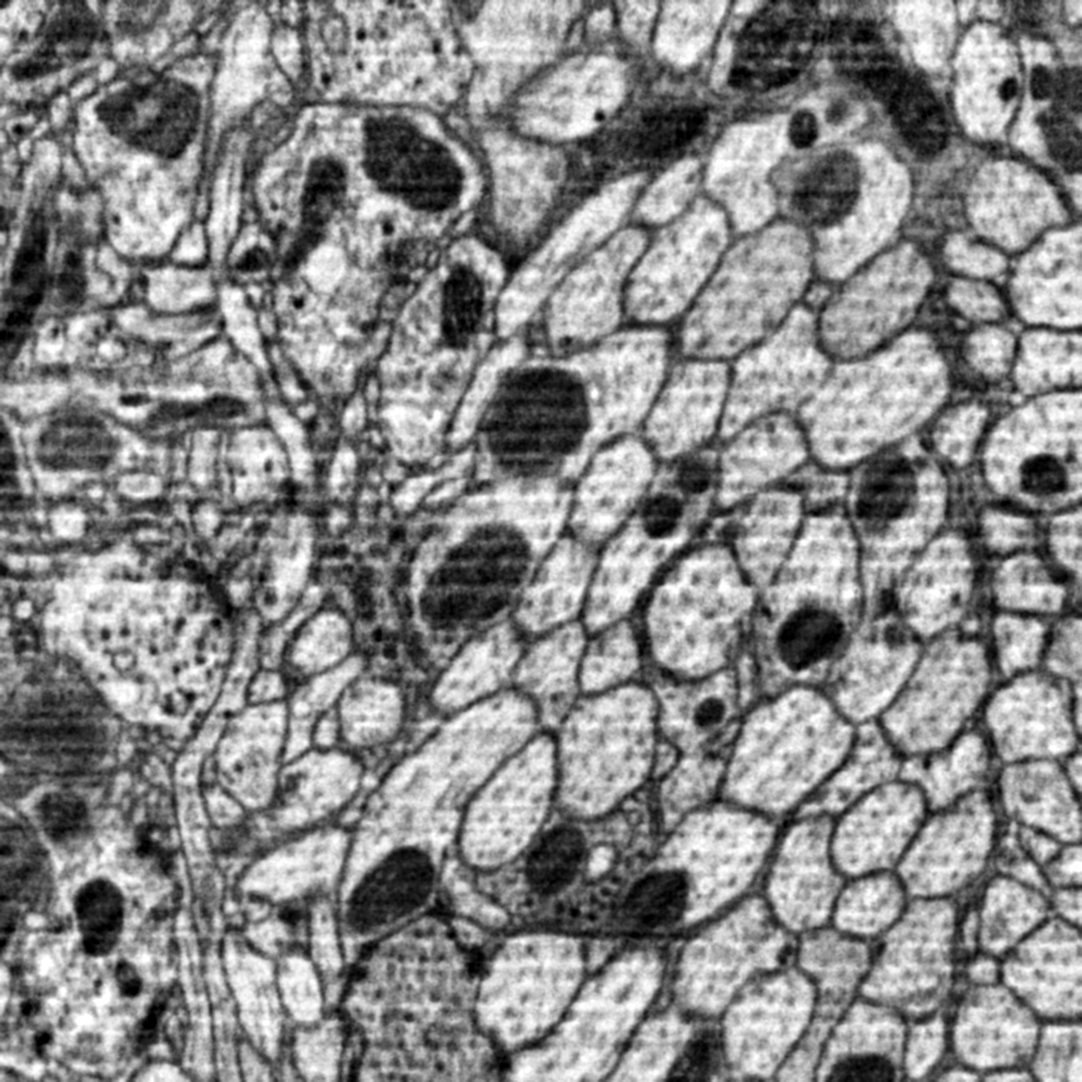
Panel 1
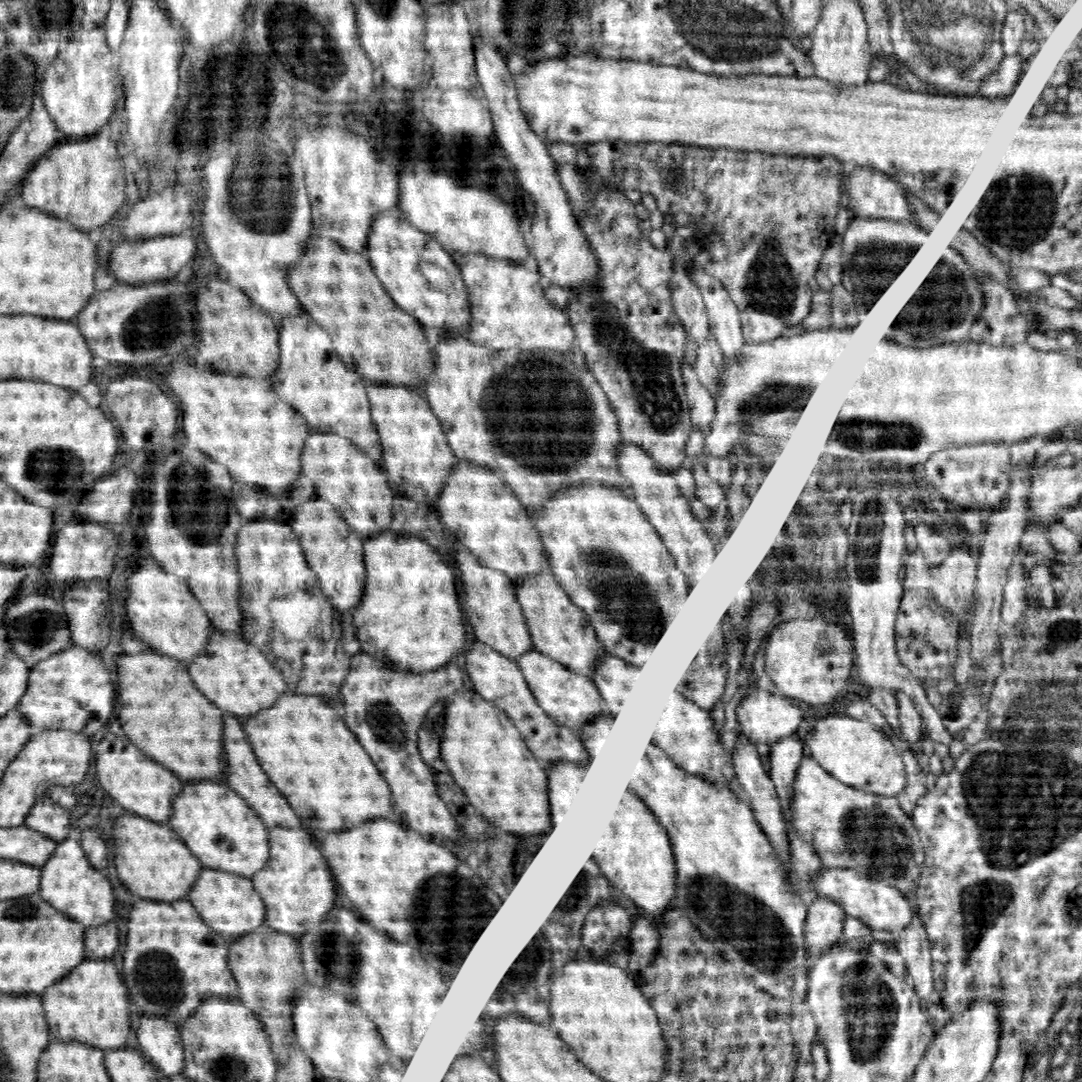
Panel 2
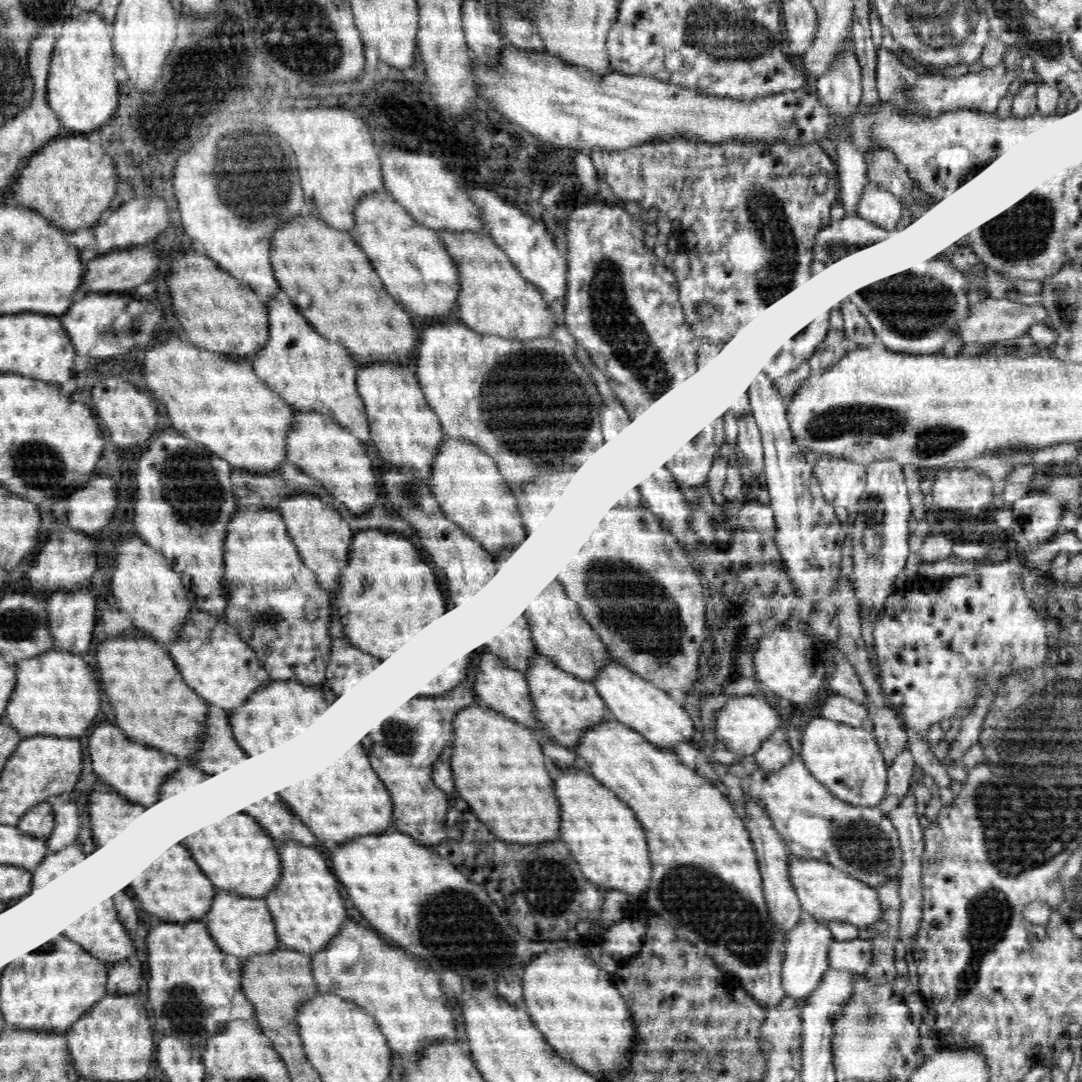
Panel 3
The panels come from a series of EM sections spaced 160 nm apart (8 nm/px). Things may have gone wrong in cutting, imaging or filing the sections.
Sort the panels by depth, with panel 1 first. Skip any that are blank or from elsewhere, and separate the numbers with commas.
1, 3, 2

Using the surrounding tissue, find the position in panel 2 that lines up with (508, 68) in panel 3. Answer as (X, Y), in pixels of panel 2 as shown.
(501, 71)

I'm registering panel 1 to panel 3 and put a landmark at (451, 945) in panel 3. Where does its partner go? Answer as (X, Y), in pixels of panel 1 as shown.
(640, 932)

